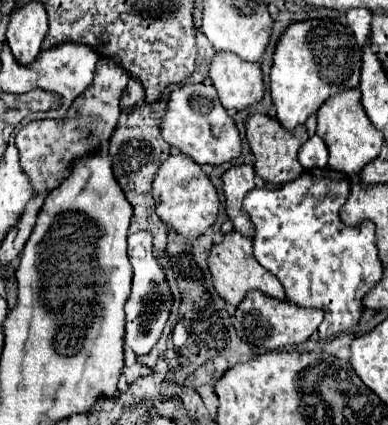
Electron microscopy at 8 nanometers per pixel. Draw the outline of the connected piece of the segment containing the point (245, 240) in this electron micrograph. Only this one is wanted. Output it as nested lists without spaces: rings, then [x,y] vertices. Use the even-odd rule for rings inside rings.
[[[237,231],[227,233],[221,243],[213,245],[213,249],[209,253],[209,271],[211,271],[211,281],[213,281],[215,291],[231,305],[239,305],[239,301],[243,299],[243,295],[249,289],[261,289],[269,297],[285,299],[285,291],[283,291],[283,285],[279,283],[279,279],[255,261],[253,251],[251,251],[251,239]]]

